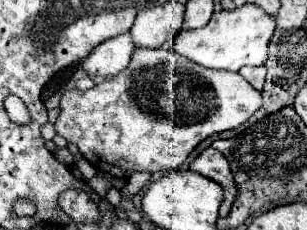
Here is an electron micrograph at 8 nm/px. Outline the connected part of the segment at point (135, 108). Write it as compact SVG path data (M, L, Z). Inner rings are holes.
M159 47L159 49L137 49L131 57L131 63L127 69L123 69L121 73L117 73L111 79L105 79L103 83L95 85L93 89L87 91L79 91L79 89L71 89L61 97L61 115L55 121L55 131L67 139L67 143L73 143L79 147L79 151L83 153L83 157L99 171L111 173L113 177L121 177L121 179L129 179L131 173L135 171L147 171L147 173L167 173L177 169L187 155L207 137L221 133L221 131L229 131L229 129L237 129L241 123L245 123L257 109L261 107L261 93L255 91L239 73L225 73L225 71L213 71L213 69L203 69L201 65L193 65L189 59L177 55L175 51L171 51L169 47Z

